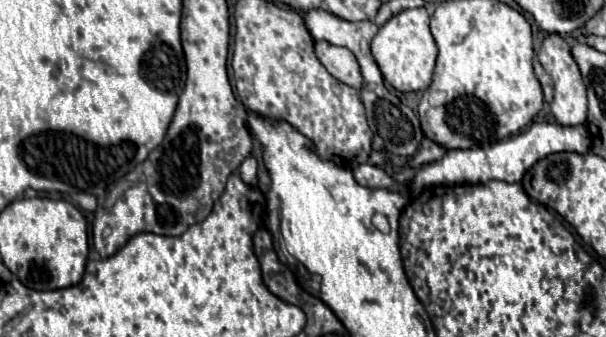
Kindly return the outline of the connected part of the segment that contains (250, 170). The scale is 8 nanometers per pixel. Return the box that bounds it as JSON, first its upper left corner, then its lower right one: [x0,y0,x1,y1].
[240,156,258,186]

